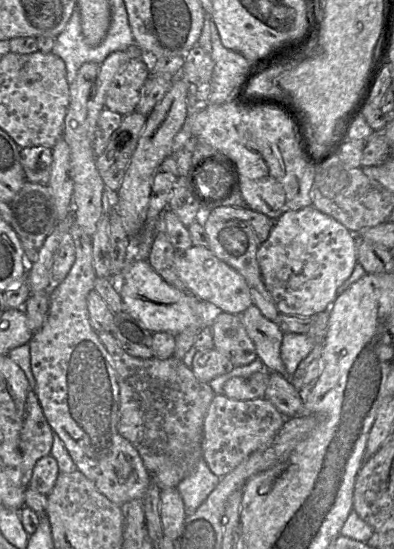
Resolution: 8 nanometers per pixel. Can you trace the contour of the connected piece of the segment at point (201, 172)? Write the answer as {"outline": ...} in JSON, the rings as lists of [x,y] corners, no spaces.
{"outline":[[[206,160],[192,169],[199,195],[209,201],[225,199],[235,187],[235,173],[224,161]]]}

